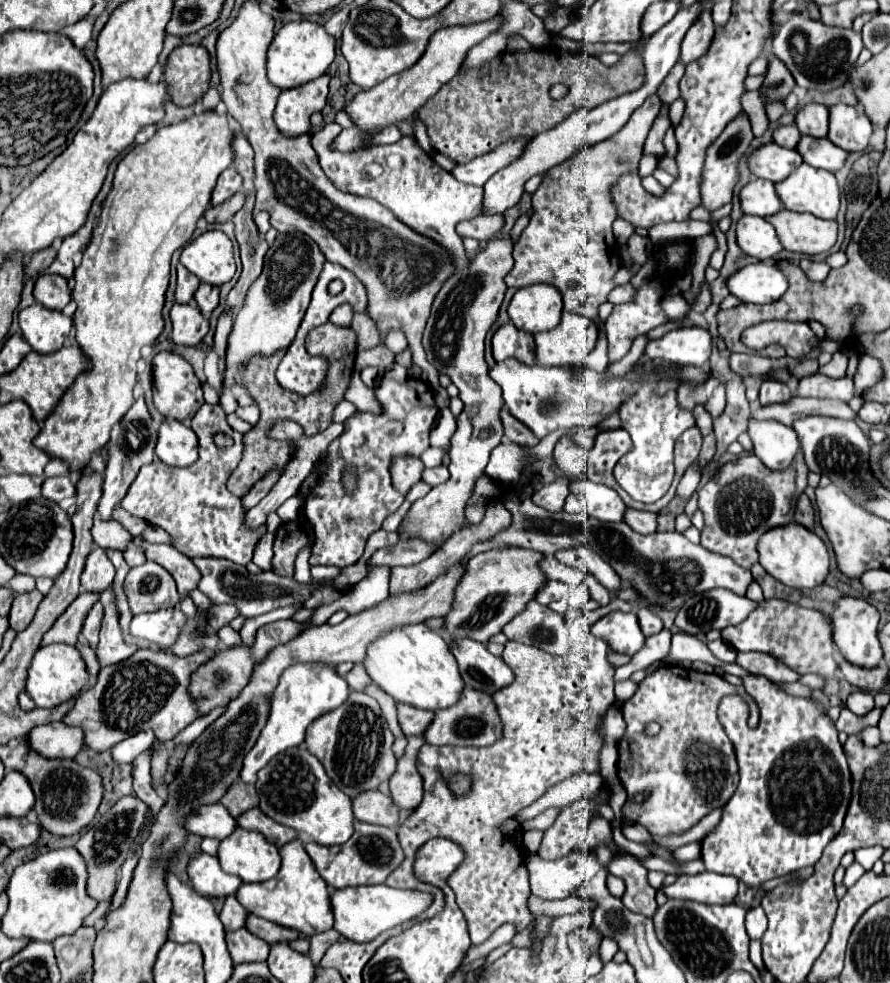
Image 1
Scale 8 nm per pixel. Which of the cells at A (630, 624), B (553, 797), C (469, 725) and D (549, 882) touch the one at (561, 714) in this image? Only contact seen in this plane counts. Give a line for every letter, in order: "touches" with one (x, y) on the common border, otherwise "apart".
A: touches (604, 641)
B: touches (554, 785)
C: touches (476, 746)
D: touches (528, 874)

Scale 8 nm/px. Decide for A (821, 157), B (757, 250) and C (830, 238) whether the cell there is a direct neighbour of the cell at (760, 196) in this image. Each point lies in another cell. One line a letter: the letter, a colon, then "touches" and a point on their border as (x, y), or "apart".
A: apart
B: touches (755, 215)
C: touches (774, 213)

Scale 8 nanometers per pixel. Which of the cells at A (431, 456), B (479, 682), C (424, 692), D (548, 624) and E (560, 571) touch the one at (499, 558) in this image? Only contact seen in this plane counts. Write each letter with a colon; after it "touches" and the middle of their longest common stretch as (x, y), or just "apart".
A: apart
B: touches (469, 638)
C: touches (447, 638)
D: touches (516, 614)
E: touches (540, 567)

